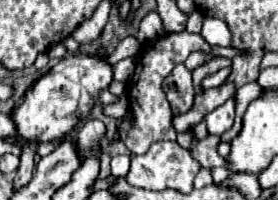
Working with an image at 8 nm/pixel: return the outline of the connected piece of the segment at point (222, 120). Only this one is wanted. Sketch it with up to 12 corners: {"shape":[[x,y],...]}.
{"shape":[[234,98],[204,116],[208,132],[220,136],[234,124]]}

